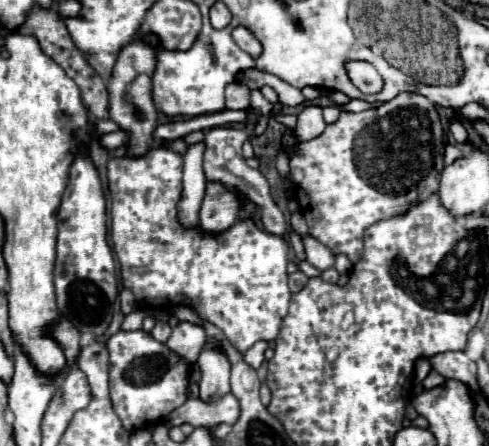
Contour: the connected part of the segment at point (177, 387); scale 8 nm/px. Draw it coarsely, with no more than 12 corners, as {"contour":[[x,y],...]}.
{"contour":[[144,330],[108,338],[126,430],[188,400],[192,364]]}

